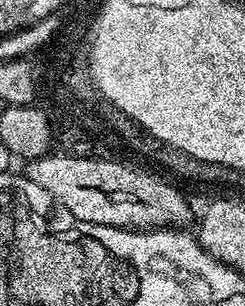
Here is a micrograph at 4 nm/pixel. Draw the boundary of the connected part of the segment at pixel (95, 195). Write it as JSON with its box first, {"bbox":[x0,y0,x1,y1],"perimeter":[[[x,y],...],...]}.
{"bbox":[26,155,192,229],"perimeter":[[[51,155],[49,158],[42,160],[33,159],[27,164],[26,174],[30,181],[34,181],[34,185],[42,185],[42,189],[46,189],[46,193],[50,193],[50,197],[61,207],[66,208],[74,217],[78,217],[78,221],[86,221],[94,225],[106,225],[107,227],[127,227],[129,229],[180,229],[185,226],[184,222],[191,217],[192,211],[188,208],[188,203],[184,200],[184,195],[175,187],[175,182],[167,183],[164,179],[159,179],[156,175],[151,175],[148,169],[130,169],[130,165],[126,162],[116,162],[114,160],[92,159],[90,156],[56,156]]]}

